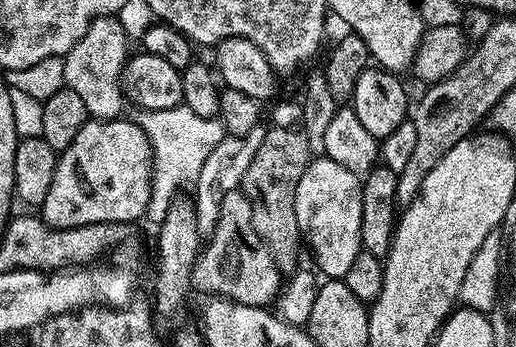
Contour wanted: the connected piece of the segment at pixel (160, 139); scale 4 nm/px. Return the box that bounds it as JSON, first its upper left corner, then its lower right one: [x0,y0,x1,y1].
[134,103,226,227]

